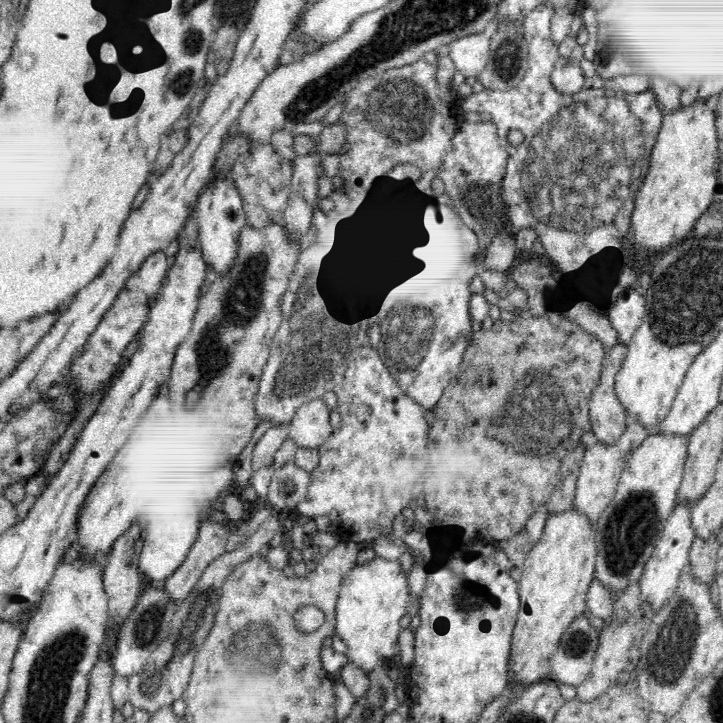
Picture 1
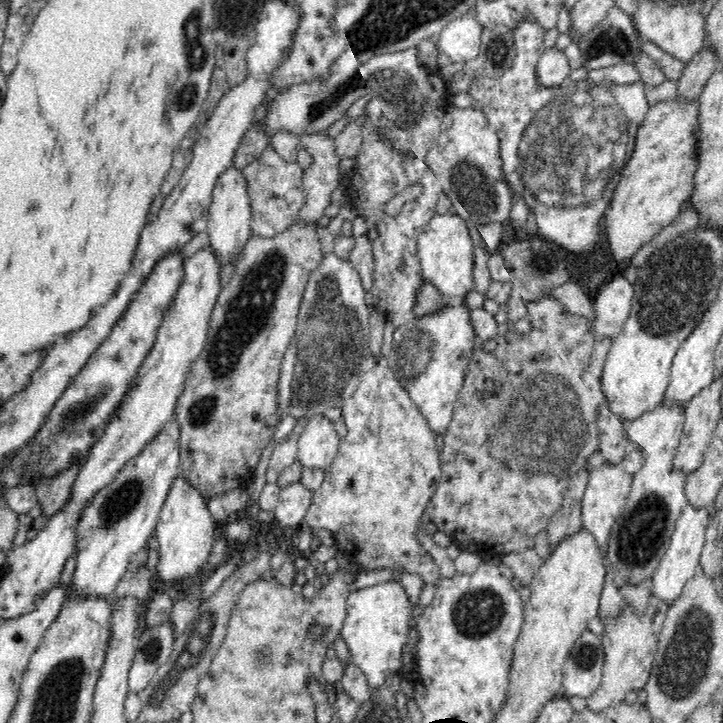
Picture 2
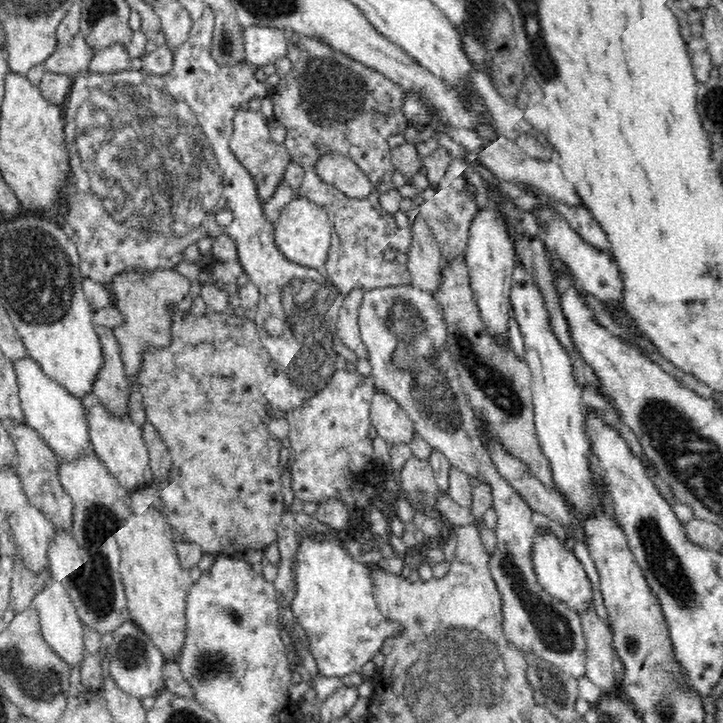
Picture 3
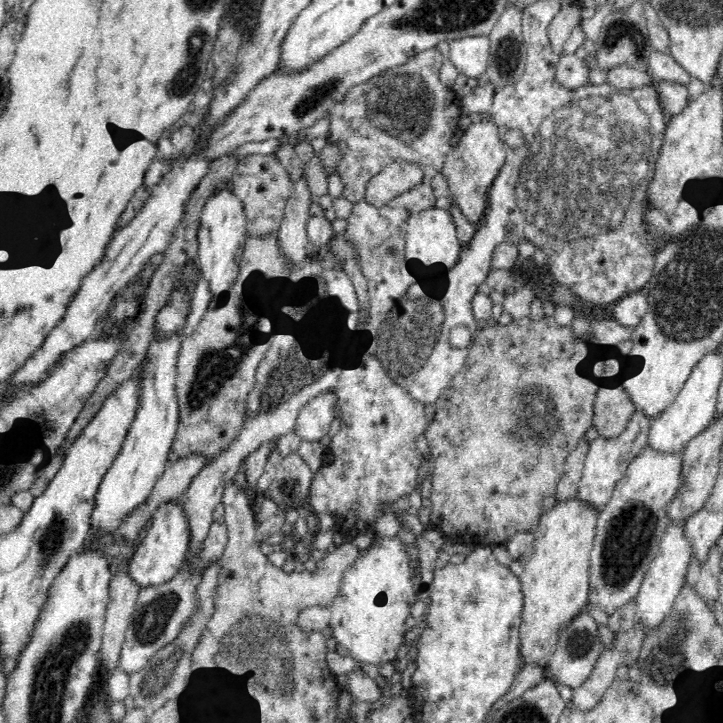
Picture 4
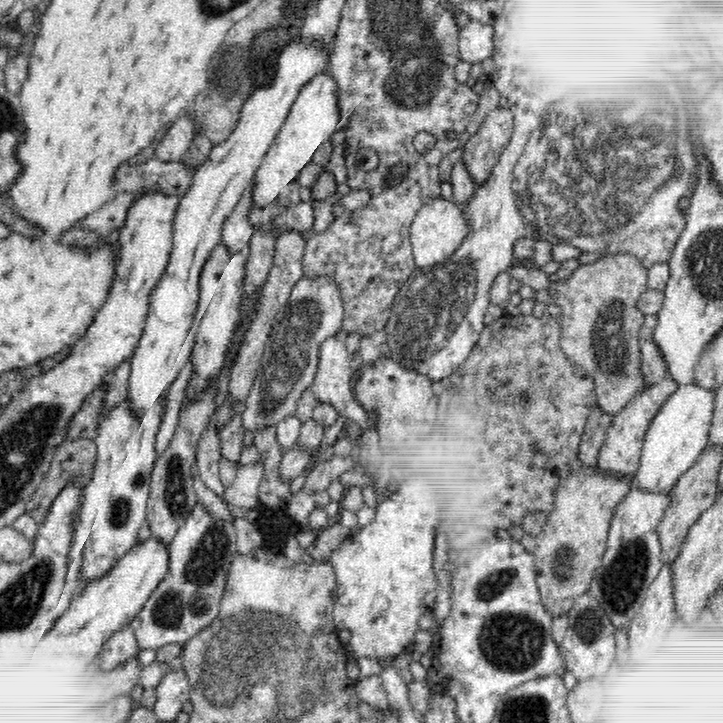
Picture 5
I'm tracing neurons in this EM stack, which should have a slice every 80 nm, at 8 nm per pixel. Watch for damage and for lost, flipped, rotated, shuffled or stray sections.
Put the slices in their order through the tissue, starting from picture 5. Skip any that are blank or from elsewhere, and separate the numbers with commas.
5, 3, 4, 1, 2

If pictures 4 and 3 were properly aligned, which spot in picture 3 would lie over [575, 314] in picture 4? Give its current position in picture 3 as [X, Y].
[158, 304]

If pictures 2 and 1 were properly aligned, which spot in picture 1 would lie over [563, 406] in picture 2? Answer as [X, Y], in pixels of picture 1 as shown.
[554, 392]

